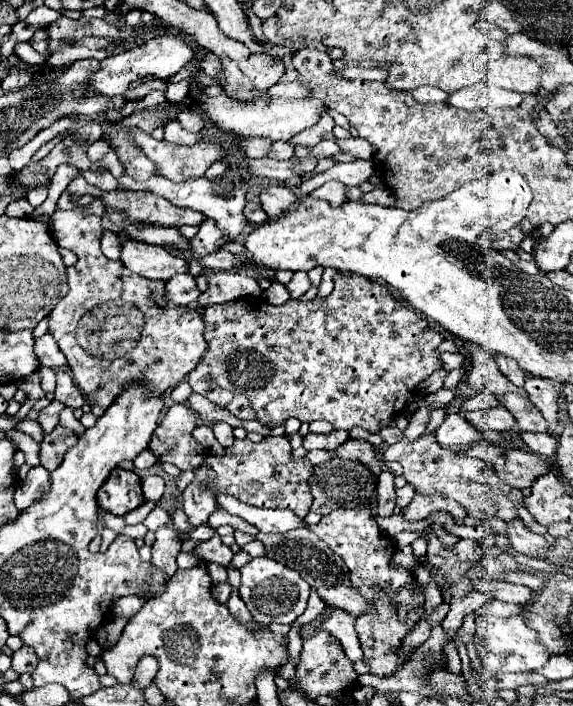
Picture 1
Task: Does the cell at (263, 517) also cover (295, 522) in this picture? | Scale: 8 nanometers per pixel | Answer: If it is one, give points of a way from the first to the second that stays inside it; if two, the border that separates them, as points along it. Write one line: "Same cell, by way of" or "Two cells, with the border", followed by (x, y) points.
Same cell, by way of (279, 518)

